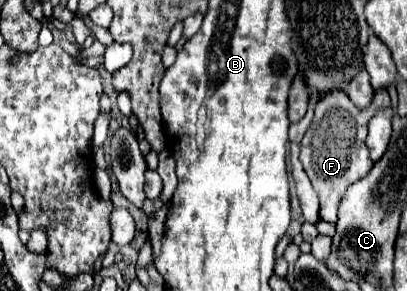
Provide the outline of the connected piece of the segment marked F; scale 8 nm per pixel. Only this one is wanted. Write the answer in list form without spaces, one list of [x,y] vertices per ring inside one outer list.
[[[333,89],[325,91],[321,99],[315,105],[315,117],[301,139],[301,155],[299,161],[303,163],[303,169],[307,171],[319,201],[321,201],[321,219],[323,221],[337,221],[337,209],[343,199],[343,193],[347,185],[353,181],[359,181],[367,171],[373,167],[373,161],[369,157],[369,151],[365,147],[365,137],[367,137],[367,123],[375,111],[389,107],[389,95],[387,89],[375,91],[375,97],[367,109],[357,109],[351,99],[345,95],[343,89]]]

